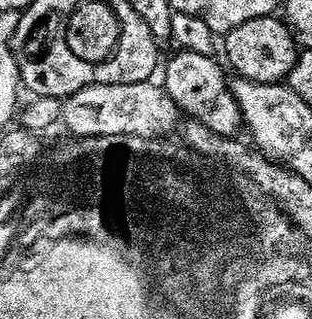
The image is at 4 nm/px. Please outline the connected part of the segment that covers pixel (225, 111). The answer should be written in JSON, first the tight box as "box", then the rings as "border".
{"box":[162,49,242,136],"border":[[[177,49],[175,53],[176,55],[174,55],[165,66],[164,63],[162,66],[162,74],[164,70],[162,87],[166,93],[173,98],[179,106],[179,109],[183,111],[187,117],[200,120],[202,124],[216,133],[229,136],[235,135],[237,133],[235,130],[238,128],[241,129],[242,119],[240,117],[238,104],[232,95],[229,79],[227,77],[224,79],[225,67],[223,65],[220,67],[219,64],[215,62],[217,59],[207,54],[199,54],[198,52],[190,52],[189,50],[181,49]]]}

